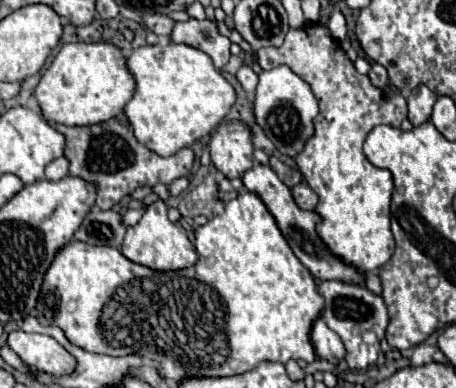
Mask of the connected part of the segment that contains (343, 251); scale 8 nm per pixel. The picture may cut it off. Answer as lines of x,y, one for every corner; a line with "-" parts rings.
306,23
300,29
290,29
280,47
258,49
256,55
262,69
288,65
310,85
318,99
320,113
314,117
314,135
304,143
302,153
294,157
306,183
320,197
316,207
316,213
322,217
316,227
318,235
334,255
360,271
368,273
378,269
394,253
394,237
390,231
394,181
388,169
380,169
364,157
362,143
372,127
380,123
400,127
406,119
406,99
400,89
384,97
370,83
368,75
360,75
324,23

